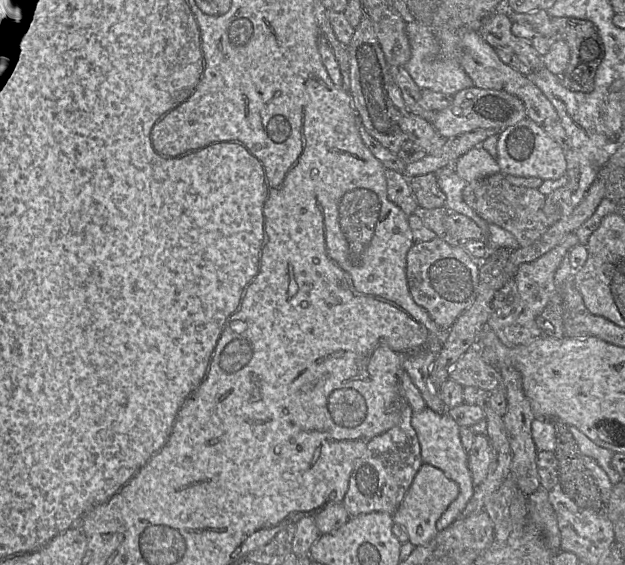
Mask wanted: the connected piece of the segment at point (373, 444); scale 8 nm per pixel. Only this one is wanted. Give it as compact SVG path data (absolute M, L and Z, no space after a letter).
M405 404L397 425L372 438L363 455L355 461L343 505L350 517L370 512L393 514L402 502L423 464L417 434L411 424L413 409Z

